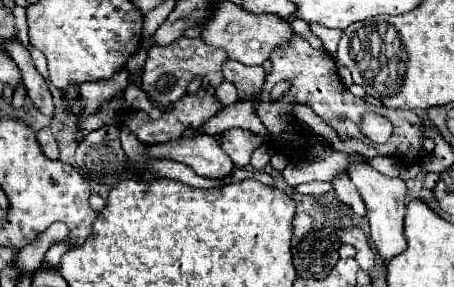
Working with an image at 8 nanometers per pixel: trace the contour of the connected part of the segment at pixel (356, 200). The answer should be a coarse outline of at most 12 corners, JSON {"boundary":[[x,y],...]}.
{"boundary":[[346,172],[330,184],[358,216],[366,214],[364,202]]}

